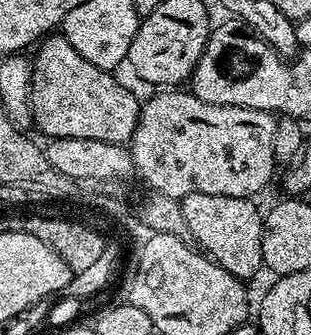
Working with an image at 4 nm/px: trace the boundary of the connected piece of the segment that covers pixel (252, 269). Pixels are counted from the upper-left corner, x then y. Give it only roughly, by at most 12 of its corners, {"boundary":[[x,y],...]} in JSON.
{"boundary":[[189,193],[192,240],[244,281],[261,271],[254,198]]}

